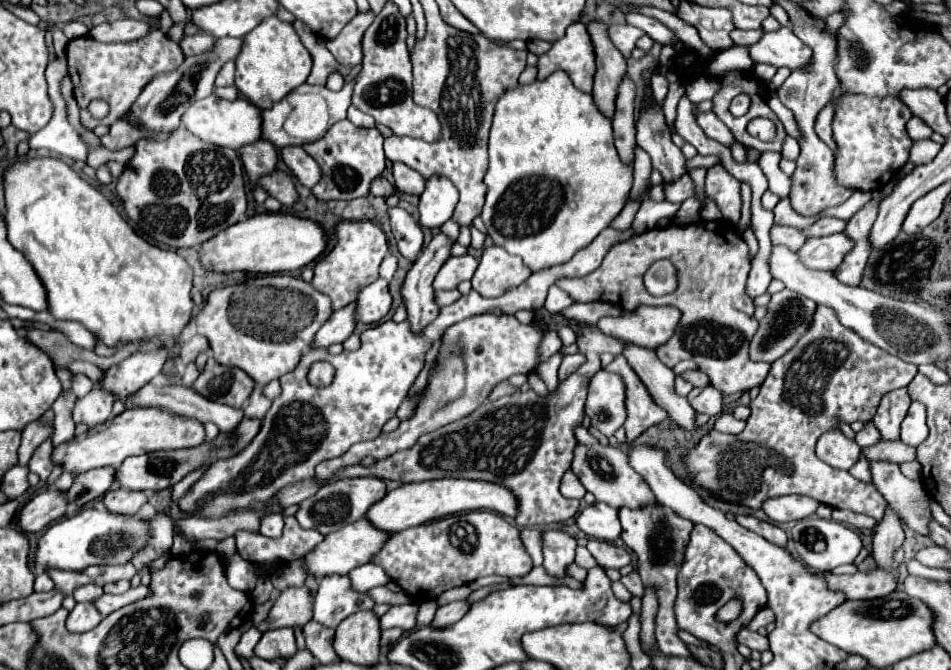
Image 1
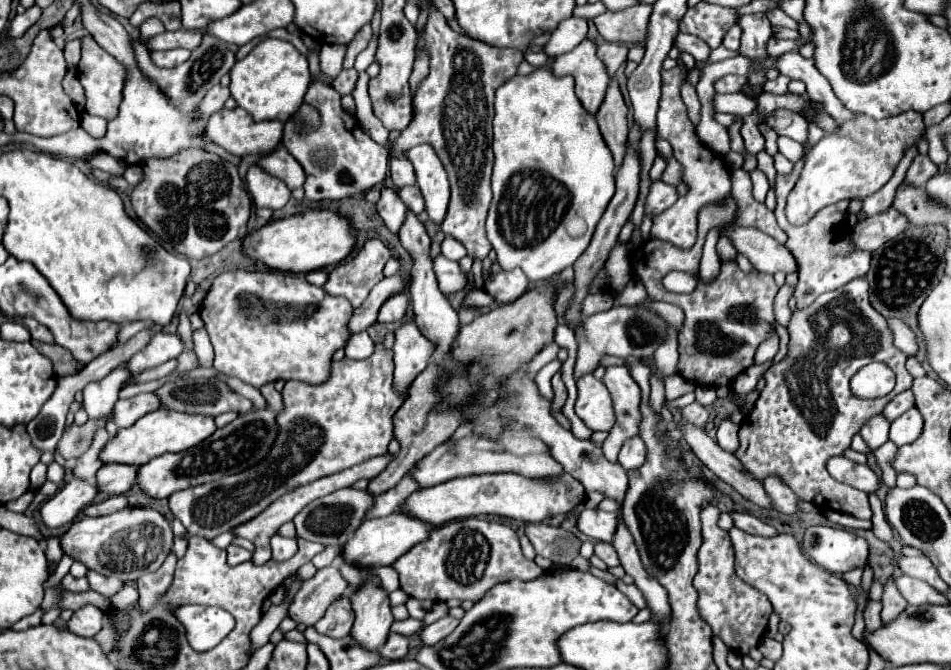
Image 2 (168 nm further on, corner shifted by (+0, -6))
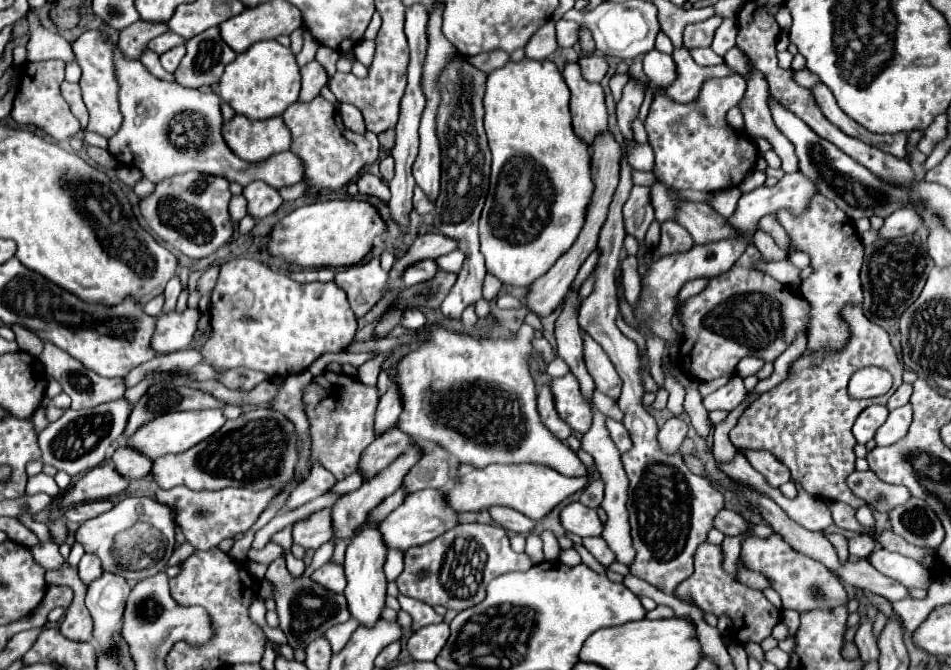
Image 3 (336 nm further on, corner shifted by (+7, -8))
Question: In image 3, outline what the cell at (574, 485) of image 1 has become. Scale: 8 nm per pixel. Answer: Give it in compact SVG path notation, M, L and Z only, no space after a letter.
M519 463L519 465L489 465L483 469L473 469L467 475L455 477L455 487L447 493L449 505L457 513L483 511L491 505L507 505L529 519L537 521L545 517L555 505L573 495L587 485L587 477L567 477L555 469L539 463Z

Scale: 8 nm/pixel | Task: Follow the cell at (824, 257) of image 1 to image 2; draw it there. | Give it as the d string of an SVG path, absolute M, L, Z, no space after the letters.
M890 207L886 213L868 217L862 223L858 223L850 231L850 243L854 249L874 253L886 241L900 235L906 229L906 225L908 225L908 219L902 213L898 213L894 207Z

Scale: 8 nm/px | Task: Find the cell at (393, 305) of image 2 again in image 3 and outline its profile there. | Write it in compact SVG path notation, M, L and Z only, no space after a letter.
M419 309L407 311L407 313L403 315L403 321L401 321L401 325L407 327L407 329L411 329L411 331L417 331L417 329L425 327L425 323L427 323L427 317L425 317L425 313L419 311Z

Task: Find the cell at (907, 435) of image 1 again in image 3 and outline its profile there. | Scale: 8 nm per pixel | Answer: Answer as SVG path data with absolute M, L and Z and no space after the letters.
M909 403L891 411L887 421L877 429L875 443L877 445L891 445L891 443L899 441L903 435L907 435L907 429L911 425L911 417L913 417L913 409Z

